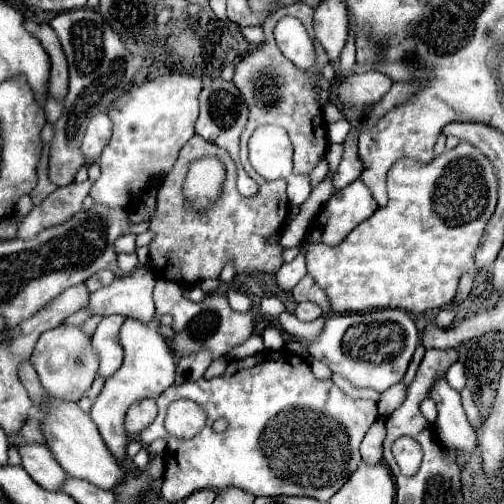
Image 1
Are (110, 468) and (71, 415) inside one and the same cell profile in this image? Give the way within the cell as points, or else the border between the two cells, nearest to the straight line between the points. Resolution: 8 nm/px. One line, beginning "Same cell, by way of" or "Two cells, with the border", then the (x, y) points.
Same cell, by way of (94, 442)

